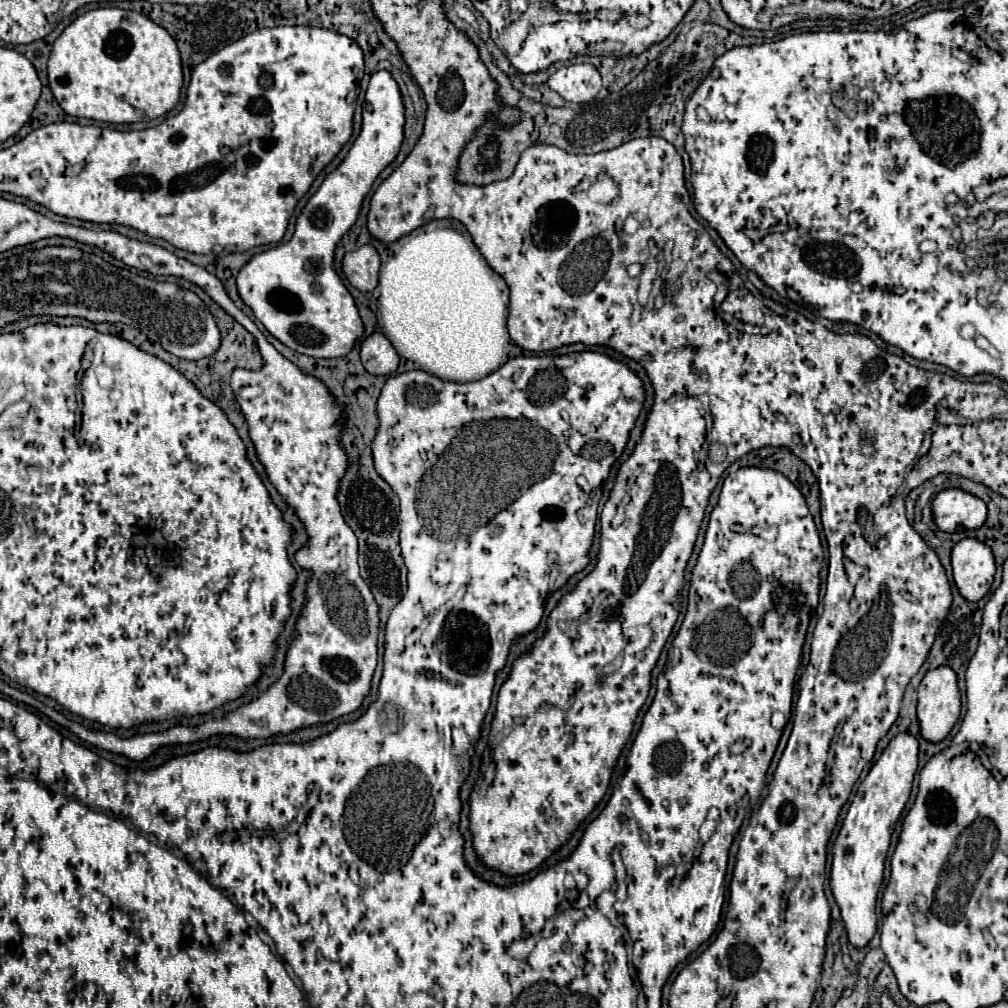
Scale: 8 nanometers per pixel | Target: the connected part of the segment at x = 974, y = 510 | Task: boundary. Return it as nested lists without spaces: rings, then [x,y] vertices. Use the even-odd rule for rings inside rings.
[[[945,489],[933,499],[933,519],[941,531],[979,529],[987,519],[985,503],[961,489]]]

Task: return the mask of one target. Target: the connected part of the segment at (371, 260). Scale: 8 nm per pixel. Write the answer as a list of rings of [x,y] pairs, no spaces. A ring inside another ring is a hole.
[[[363,245],[343,257],[343,273],[359,291],[373,291],[379,277],[379,255],[371,245]]]

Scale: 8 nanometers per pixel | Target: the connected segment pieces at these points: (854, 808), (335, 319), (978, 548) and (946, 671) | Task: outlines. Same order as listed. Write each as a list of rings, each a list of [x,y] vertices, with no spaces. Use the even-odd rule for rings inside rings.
[[[899,733],[893,737],[879,761],[871,767],[865,781],[859,785],[833,845],[833,867],[829,877],[831,891],[841,909],[849,943],[857,949],[863,949],[877,931],[877,893],[883,883],[883,867],[891,833],[895,831],[901,811],[911,795],[913,777],[917,771],[917,747],[919,743],[913,735]]]
[[[389,71],[371,75],[359,137],[347,157],[333,169],[315,195],[307,201],[295,221],[291,241],[253,255],[237,275],[237,293],[263,327],[289,349],[309,357],[347,355],[363,333],[357,307],[341,277],[333,269],[333,253],[339,239],[357,221],[363,197],[369,193],[377,175],[395,159],[403,143],[405,107],[397,83]]]
[[[961,539],[951,551],[953,581],[967,601],[979,601],[991,587],[995,575],[995,559],[991,549],[973,539]]]
[[[937,667],[937,669],[927,671],[923,681],[917,687],[917,695],[919,695],[917,719],[919,719],[921,737],[929,743],[943,741],[949,735],[949,731],[953,729],[953,725],[957,723],[959,711],[961,711],[961,695],[957,689],[957,677],[951,671],[951,667]]]

